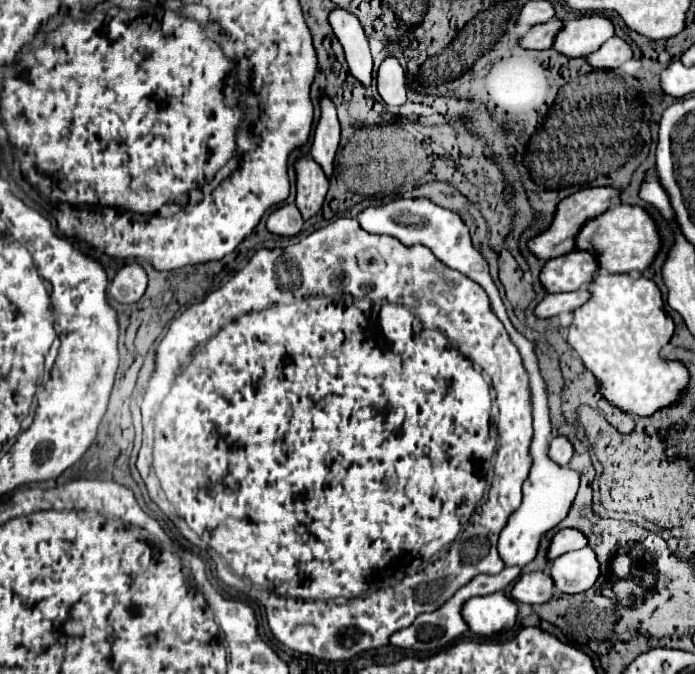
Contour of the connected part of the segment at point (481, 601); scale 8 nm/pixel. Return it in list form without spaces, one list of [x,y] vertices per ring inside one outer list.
[[[503,591],[487,597],[471,597],[463,607],[463,619],[473,633],[489,637],[515,625],[517,603]]]

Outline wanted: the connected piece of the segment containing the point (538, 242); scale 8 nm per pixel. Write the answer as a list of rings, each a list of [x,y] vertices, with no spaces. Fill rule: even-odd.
[[[593,187],[593,189],[583,189],[583,191],[579,191],[579,193],[575,193],[575,195],[567,197],[567,199],[563,199],[563,201],[559,203],[559,207],[557,207],[557,213],[555,213],[555,219],[553,219],[551,227],[549,227],[545,233],[537,235],[537,237],[529,243],[531,251],[533,251],[539,259],[551,259],[551,257],[559,257],[559,255],[565,255],[565,253],[573,251],[573,249],[575,249],[575,239],[577,239],[579,229],[581,229],[589,219],[595,219],[595,217],[599,217],[601,213],[605,213],[605,211],[609,209],[609,205],[611,205],[611,199],[619,201],[619,195],[621,195],[621,193],[619,193],[617,189]]]

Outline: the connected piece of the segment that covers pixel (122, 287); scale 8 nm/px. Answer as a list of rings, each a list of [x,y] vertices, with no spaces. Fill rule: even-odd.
[[[125,265],[117,271],[111,281],[109,295],[115,297],[119,303],[135,303],[147,289],[147,273],[141,265]]]

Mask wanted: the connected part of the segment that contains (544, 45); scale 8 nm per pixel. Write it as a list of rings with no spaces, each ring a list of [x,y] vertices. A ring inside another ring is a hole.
[[[559,19],[539,23],[539,25],[531,27],[531,31],[521,39],[521,45],[525,49],[549,49],[561,29],[563,29],[563,21],[559,21]]]

